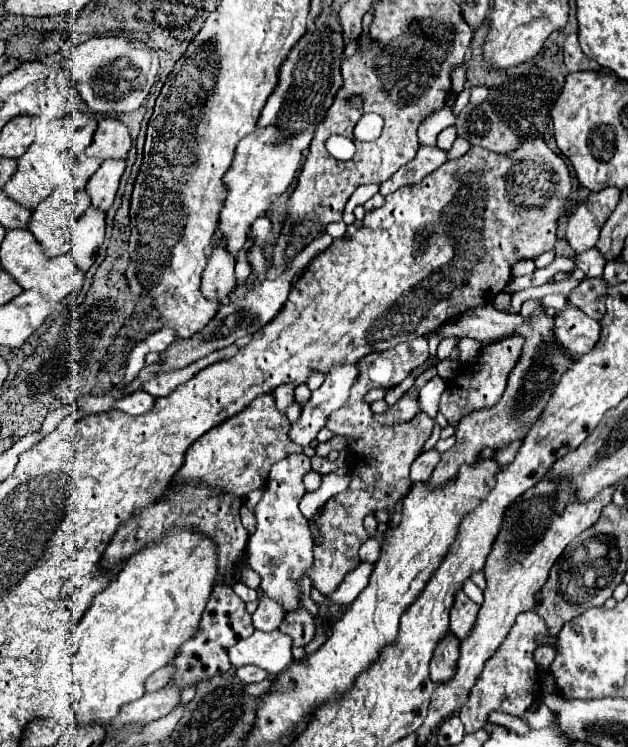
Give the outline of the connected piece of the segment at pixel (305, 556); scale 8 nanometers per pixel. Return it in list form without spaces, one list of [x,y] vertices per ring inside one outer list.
[[[290,454],[288,458],[276,462],[270,470],[266,490],[262,500],[256,506],[256,532],[250,536],[246,552],[248,564],[254,572],[260,574],[262,592],[276,600],[286,614],[296,612],[302,606],[302,590],[298,580],[306,576],[306,570],[312,566],[314,540],[308,528],[308,520],[302,516],[298,504],[304,496],[304,474],[310,472],[310,458],[306,454]]]

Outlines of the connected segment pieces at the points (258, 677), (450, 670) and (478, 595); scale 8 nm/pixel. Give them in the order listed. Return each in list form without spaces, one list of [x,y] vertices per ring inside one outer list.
[[[244,666],[244,668],[238,668],[238,670],[236,670],[236,676],[238,676],[242,682],[252,684],[252,682],[262,682],[262,680],[268,676],[268,672],[266,672],[266,670],[260,670],[260,668],[256,668],[256,666]]]
[[[448,634],[444,640],[440,640],[434,658],[430,662],[430,678],[436,684],[444,684],[448,682],[454,674],[456,674],[456,664],[458,664],[458,650],[460,642],[456,642],[456,638],[452,638],[452,634]]]
[[[468,580],[466,584],[464,584],[464,594],[472,600],[472,602],[476,602],[478,606],[484,602],[484,596],[482,596],[482,590],[472,582],[472,580]]]

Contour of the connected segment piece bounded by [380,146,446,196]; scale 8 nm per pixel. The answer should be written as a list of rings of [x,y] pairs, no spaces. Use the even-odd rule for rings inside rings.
[[[420,146],[416,158],[412,162],[408,162],[408,166],[404,166],[404,170],[398,170],[394,174],[394,178],[390,178],[388,182],[380,184],[380,194],[388,196],[392,192],[396,192],[402,186],[410,186],[410,184],[418,184],[422,182],[422,178],[426,178],[428,174],[432,174],[436,168],[440,168],[446,162],[446,152],[440,148],[428,148],[428,146]]]

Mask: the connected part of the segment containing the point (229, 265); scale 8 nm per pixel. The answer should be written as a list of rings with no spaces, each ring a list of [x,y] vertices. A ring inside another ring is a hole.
[[[214,238],[208,266],[202,272],[202,294],[206,298],[224,300],[236,286],[234,256],[226,250],[224,240]]]

